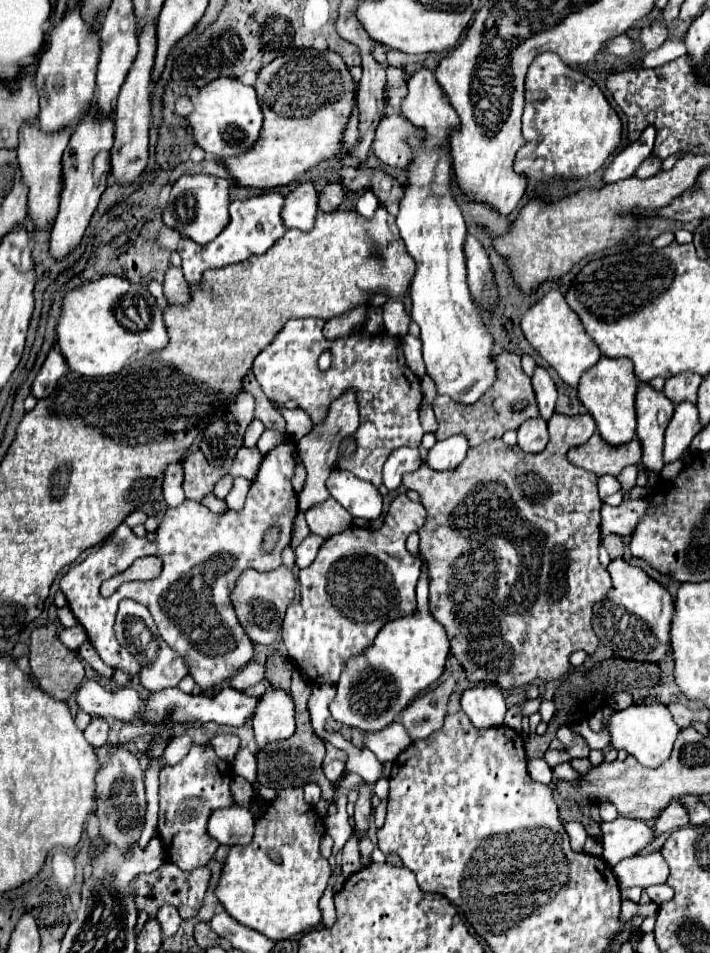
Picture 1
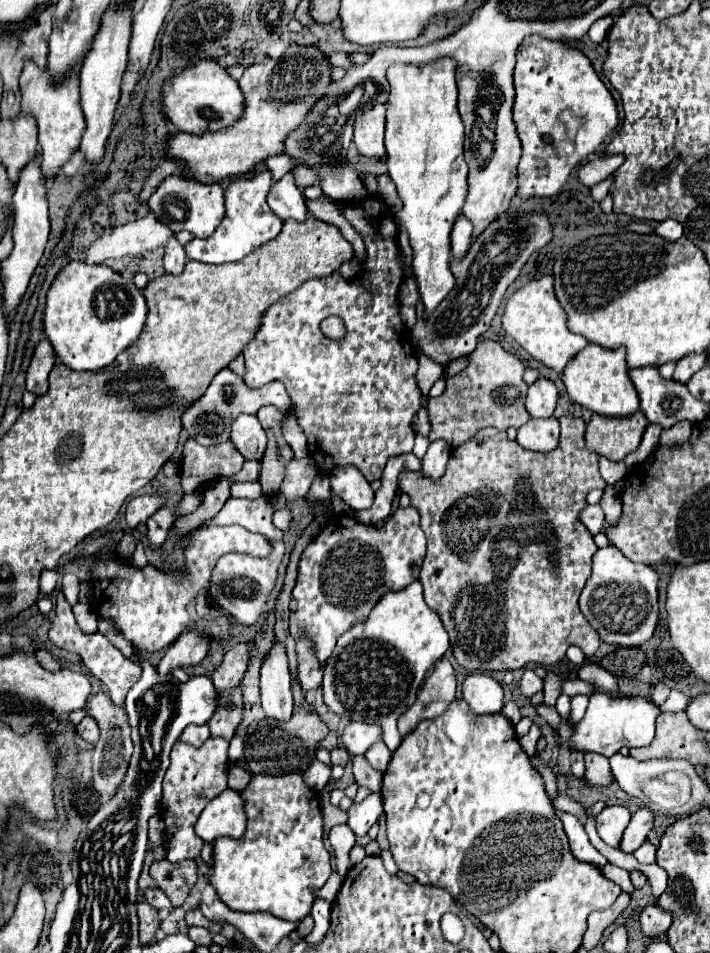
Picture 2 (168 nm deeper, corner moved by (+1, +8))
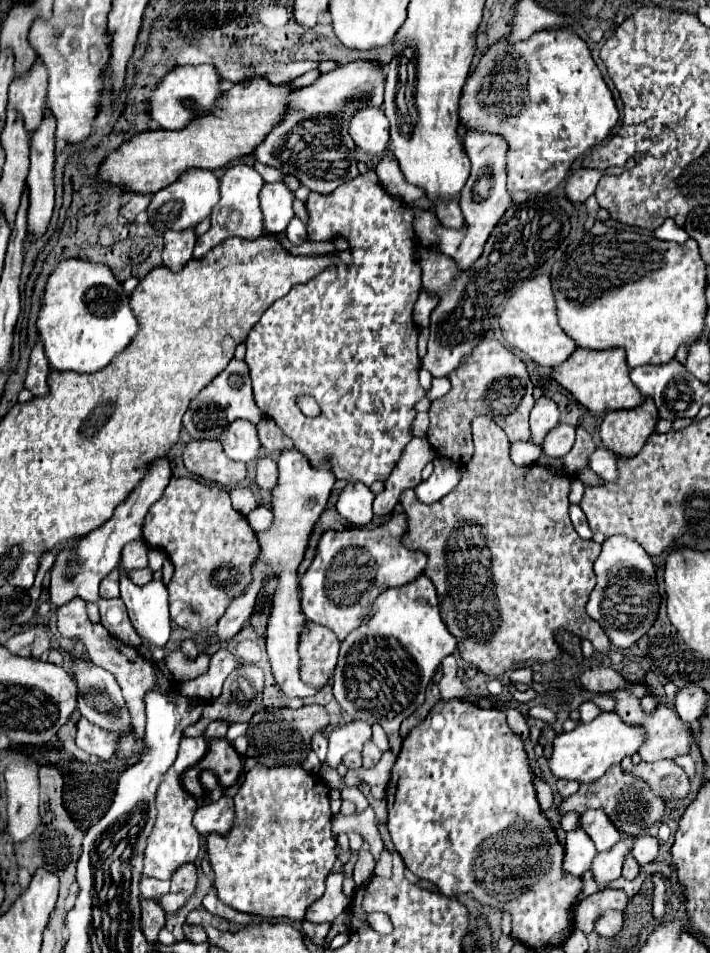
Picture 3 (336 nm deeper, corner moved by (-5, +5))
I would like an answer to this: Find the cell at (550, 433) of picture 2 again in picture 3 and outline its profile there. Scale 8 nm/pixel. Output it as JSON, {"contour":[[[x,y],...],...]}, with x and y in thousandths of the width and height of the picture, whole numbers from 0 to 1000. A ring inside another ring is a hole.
{"contour":[[[786,446],[786,450],[777,450],[769,456],[763,473],[775,480],[794,480],[806,471],[806,467],[808,467],[808,448]]]}

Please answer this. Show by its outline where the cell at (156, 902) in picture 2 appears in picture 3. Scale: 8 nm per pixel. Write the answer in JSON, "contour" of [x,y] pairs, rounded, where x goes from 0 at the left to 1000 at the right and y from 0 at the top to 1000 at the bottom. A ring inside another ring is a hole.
{"contour":[[[208,920],[197,922],[197,941],[203,941],[203,943],[223,945],[231,937],[237,937],[237,933],[239,933],[239,924],[208,922]]]}

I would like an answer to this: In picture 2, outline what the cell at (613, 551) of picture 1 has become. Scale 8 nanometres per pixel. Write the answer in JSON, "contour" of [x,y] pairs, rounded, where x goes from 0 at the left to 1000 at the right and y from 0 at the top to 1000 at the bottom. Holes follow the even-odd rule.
{"contour":[[[865,510],[851,512],[851,523],[845,525],[845,531],[854,539],[854,554],[865,554],[876,539],[876,527],[873,527],[873,520],[865,514]]]}

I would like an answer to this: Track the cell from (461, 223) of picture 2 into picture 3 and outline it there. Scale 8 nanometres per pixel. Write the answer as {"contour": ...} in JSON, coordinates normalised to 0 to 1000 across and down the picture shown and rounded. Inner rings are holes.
{"contour":[[[617,209],[611,213],[611,221],[614,221],[617,230],[623,232],[623,236],[628,236],[634,240],[648,240],[654,236],[654,228],[651,228],[651,221],[648,221],[642,209]]]}

